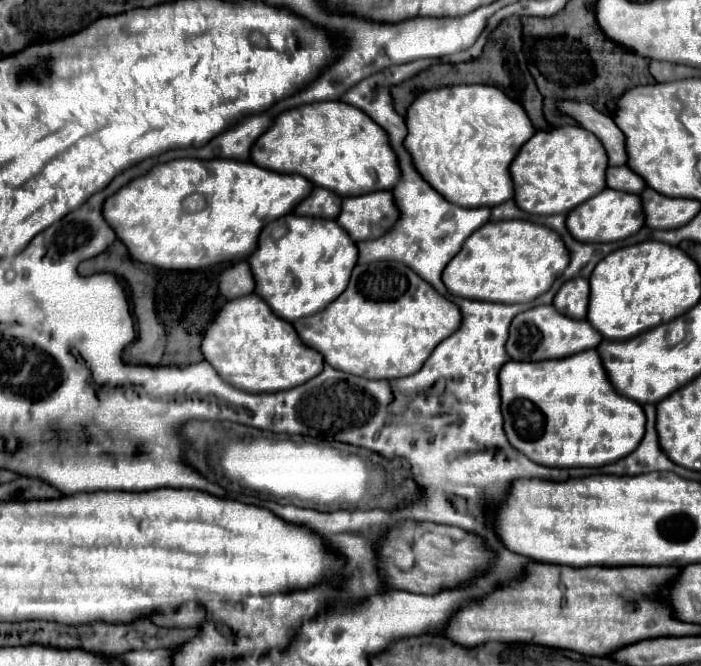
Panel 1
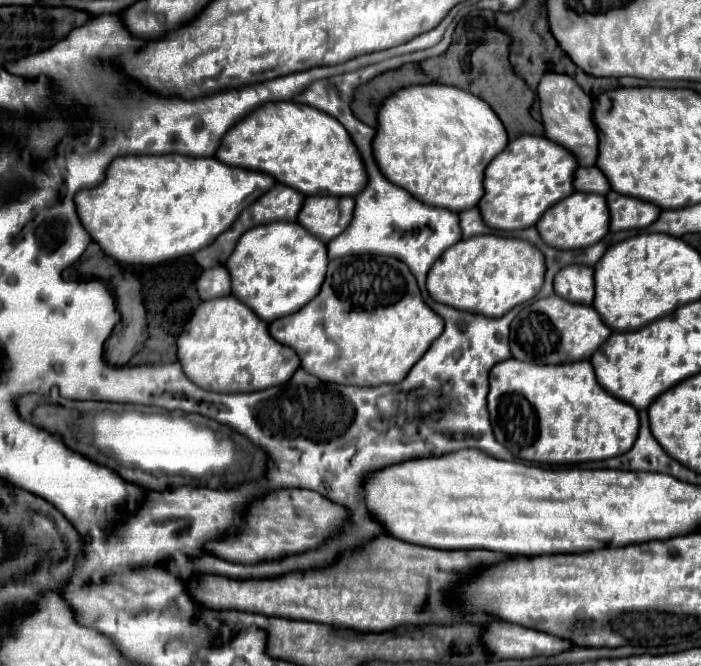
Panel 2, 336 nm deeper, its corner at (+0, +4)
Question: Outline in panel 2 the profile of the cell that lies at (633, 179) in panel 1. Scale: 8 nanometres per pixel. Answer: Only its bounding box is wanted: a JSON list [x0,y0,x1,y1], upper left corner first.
[573,167,611,195]

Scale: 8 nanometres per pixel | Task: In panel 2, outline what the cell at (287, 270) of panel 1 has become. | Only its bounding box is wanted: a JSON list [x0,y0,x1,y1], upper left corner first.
[227,223,327,323]

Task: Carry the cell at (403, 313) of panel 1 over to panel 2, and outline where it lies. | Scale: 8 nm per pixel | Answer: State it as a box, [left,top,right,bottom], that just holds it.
[269,255,443,387]

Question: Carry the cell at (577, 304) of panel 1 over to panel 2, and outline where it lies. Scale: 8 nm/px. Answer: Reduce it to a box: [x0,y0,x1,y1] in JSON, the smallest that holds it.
[555,267,593,305]

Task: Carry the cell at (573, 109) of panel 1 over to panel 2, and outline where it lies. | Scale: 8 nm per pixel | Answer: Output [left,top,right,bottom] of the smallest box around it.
[537,73,597,167]

